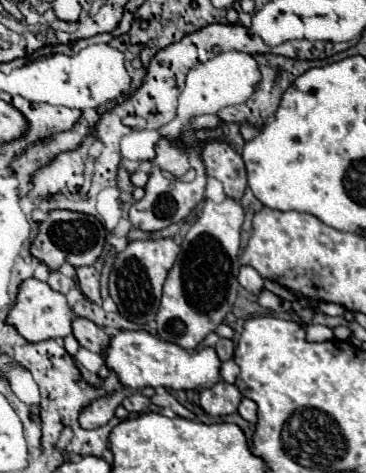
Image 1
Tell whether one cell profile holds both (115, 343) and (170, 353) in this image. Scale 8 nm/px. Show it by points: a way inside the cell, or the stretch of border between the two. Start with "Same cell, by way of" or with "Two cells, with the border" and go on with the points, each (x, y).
Same cell, by way of (144, 339)

